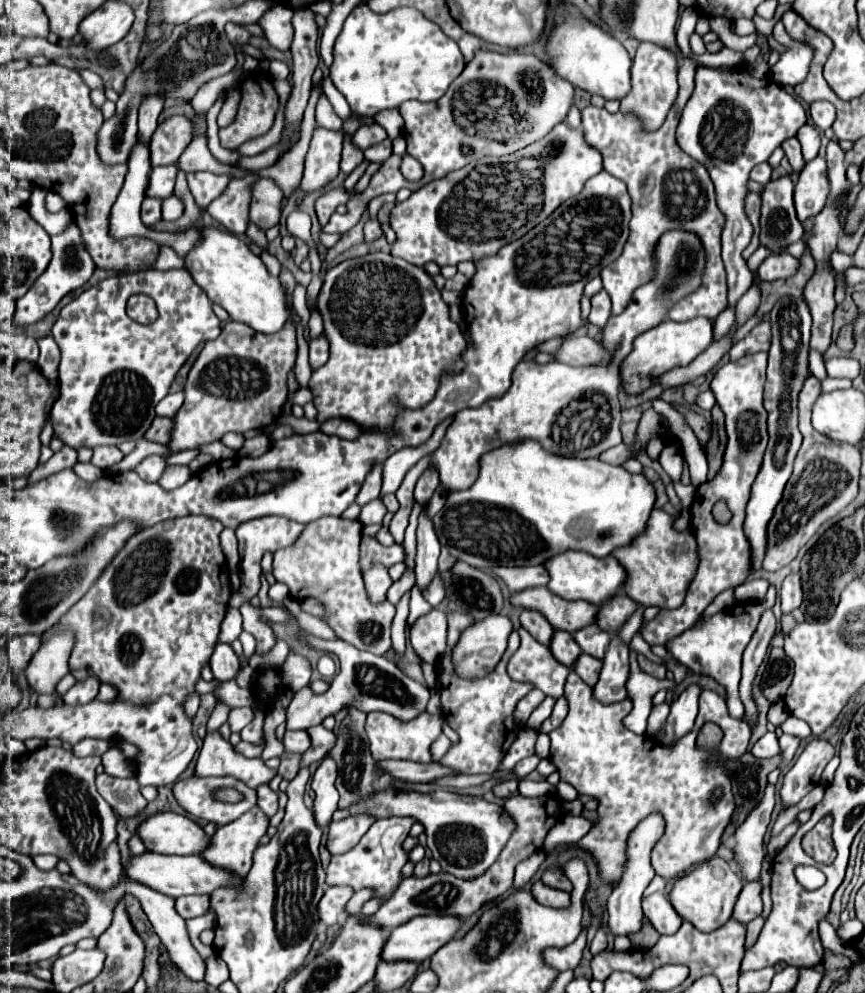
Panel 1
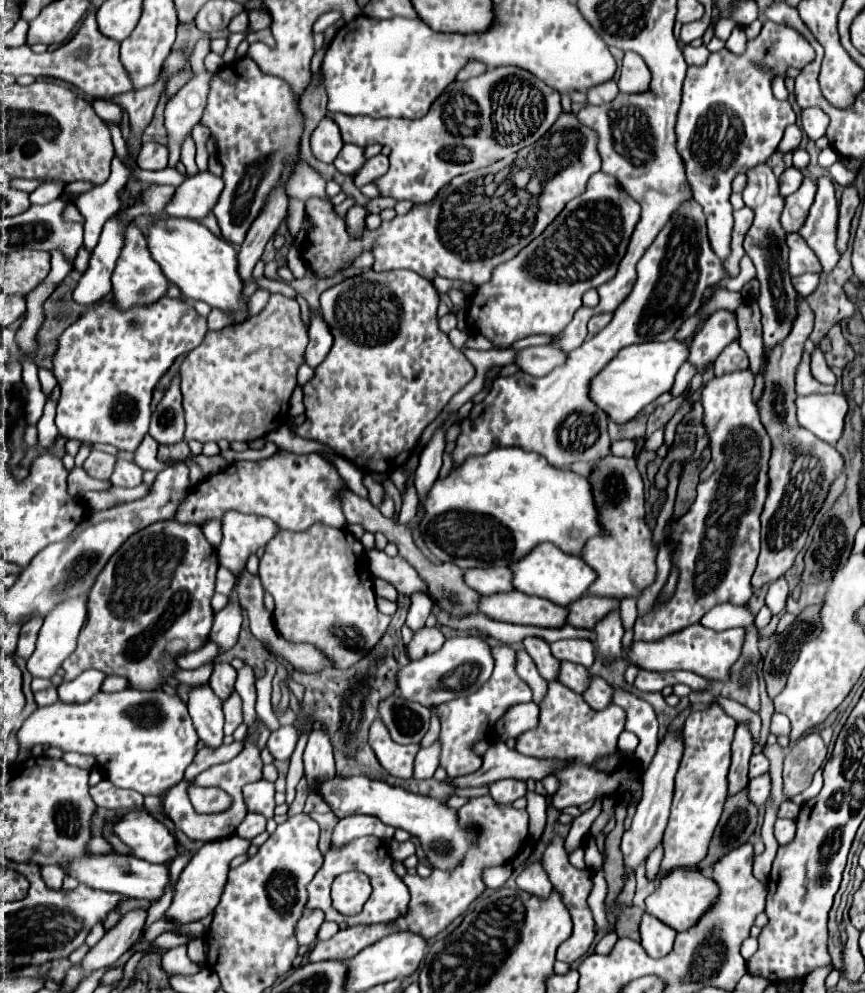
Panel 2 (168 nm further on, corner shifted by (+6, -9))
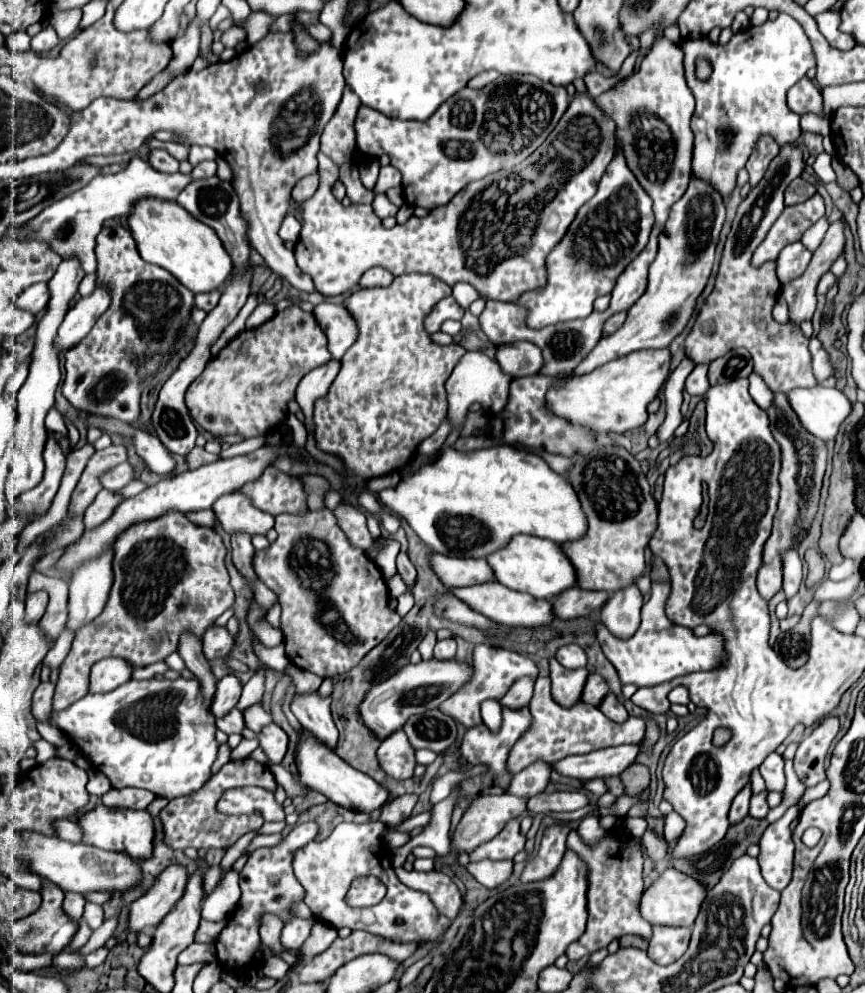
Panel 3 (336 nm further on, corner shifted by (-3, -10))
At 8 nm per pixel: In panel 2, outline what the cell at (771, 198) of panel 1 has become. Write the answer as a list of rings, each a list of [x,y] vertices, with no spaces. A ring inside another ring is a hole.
[[[760,164],[760,168],[752,168],[752,172],[748,172],[748,184],[742,192],[744,202],[748,208],[754,210],[756,218],[752,228],[748,230],[748,236],[744,240],[744,250],[750,256],[750,260],[756,266],[756,278],[760,280],[762,288],[760,288],[760,296],[758,296],[758,304],[762,310],[762,326],[764,326],[764,348],[766,348],[766,356],[762,360],[762,366],[756,374],[756,384],[752,390],[752,400],[754,404],[760,402],[762,392],[764,392],[764,374],[766,374],[766,364],[768,358],[772,354],[772,350],[782,344],[790,330],[792,324],[798,316],[798,296],[796,290],[790,284],[790,270],[788,270],[788,244],[786,244],[786,232],[780,224],[780,214],[784,210],[784,198],[780,196],[780,188],[778,188],[778,178],[772,174],[768,164]]]

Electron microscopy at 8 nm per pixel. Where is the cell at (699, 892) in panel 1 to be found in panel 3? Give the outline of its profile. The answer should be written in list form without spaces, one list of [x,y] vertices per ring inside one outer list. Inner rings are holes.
[[[665,869],[641,895],[639,899],[639,913],[645,921],[651,925],[677,925],[677,927],[691,927],[701,901],[705,899],[705,887],[697,885],[693,877],[687,877],[685,873],[677,873],[675,869]]]

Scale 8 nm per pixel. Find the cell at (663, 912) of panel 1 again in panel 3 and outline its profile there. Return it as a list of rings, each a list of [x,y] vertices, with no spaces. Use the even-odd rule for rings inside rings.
[[[653,927],[653,937],[649,941],[649,957],[657,965],[675,963],[687,951],[689,937],[689,927]]]

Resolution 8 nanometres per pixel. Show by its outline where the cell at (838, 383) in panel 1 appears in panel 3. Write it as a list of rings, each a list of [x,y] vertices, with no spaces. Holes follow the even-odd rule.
[[[795,143],[783,145],[779,149],[779,155],[765,171],[763,179],[741,201],[733,219],[733,227],[725,241],[715,287],[705,299],[697,321],[685,339],[685,357],[691,359],[695,365],[711,363],[733,347],[745,347],[753,357],[753,371],[763,377],[773,393],[787,393],[787,389],[817,385],[811,373],[811,353],[807,349],[809,339],[795,323],[781,325],[771,317],[771,309],[781,289],[781,283],[775,275],[775,261],[767,261],[761,267],[751,265],[755,249],[763,243],[771,225],[777,221],[785,207],[783,193],[787,185],[797,179],[803,169],[805,161],[801,147]]]

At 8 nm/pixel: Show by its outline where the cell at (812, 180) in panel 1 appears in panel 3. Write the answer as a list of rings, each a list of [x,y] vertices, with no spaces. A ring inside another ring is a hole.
[[[819,193],[799,205],[785,207],[781,217],[775,221],[773,229],[769,231],[767,239],[759,245],[757,253],[753,255],[753,265],[761,265],[769,259],[777,259],[781,249],[789,243],[801,239],[801,235],[815,225],[825,215],[825,205]]]

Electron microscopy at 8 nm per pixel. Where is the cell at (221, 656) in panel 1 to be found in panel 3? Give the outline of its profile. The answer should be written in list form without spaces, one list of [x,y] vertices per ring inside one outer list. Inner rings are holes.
[[[227,675],[223,679],[217,681],[217,689],[215,689],[215,695],[213,695],[213,701],[211,701],[211,713],[219,719],[219,717],[225,717],[239,701],[241,697],[241,683],[235,675]]]

